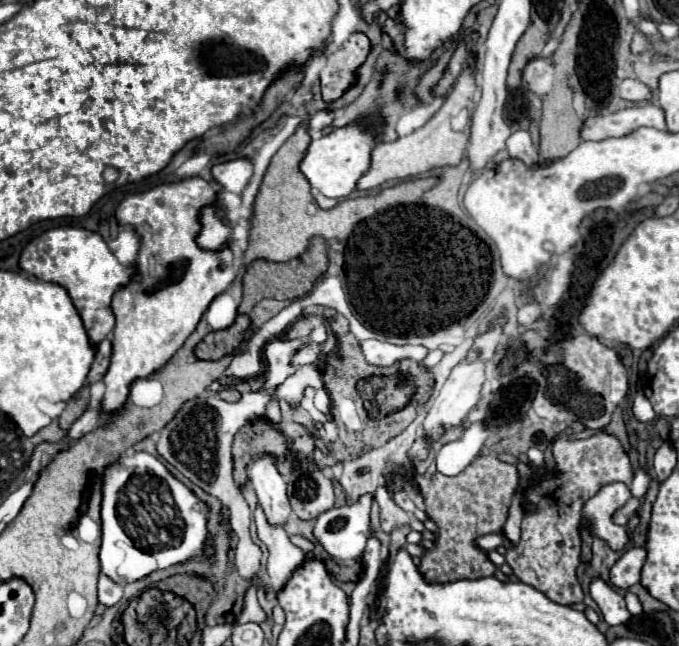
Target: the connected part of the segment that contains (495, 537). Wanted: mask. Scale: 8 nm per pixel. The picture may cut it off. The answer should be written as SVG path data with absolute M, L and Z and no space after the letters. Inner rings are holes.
M487 534L487 536L481 536L475 540L475 546L481 548L483 552L491 552L501 544L503 544L503 534Z

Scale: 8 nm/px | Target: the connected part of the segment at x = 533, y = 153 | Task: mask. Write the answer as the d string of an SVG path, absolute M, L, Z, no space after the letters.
M525 130L513 132L509 136L509 142L507 142L507 152L509 152L511 158L521 160L527 168L537 168L539 156L537 156L537 150L535 150L535 146L531 142L529 132L525 132Z

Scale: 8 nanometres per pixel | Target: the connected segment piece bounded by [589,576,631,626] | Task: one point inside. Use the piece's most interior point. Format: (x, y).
(610, 602)

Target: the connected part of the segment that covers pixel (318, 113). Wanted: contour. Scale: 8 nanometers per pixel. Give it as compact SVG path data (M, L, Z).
M327 108L313 110L313 114L309 118L311 118L309 120L309 130L321 130L321 128L325 128L325 126L329 126L333 122L335 110L327 110Z

